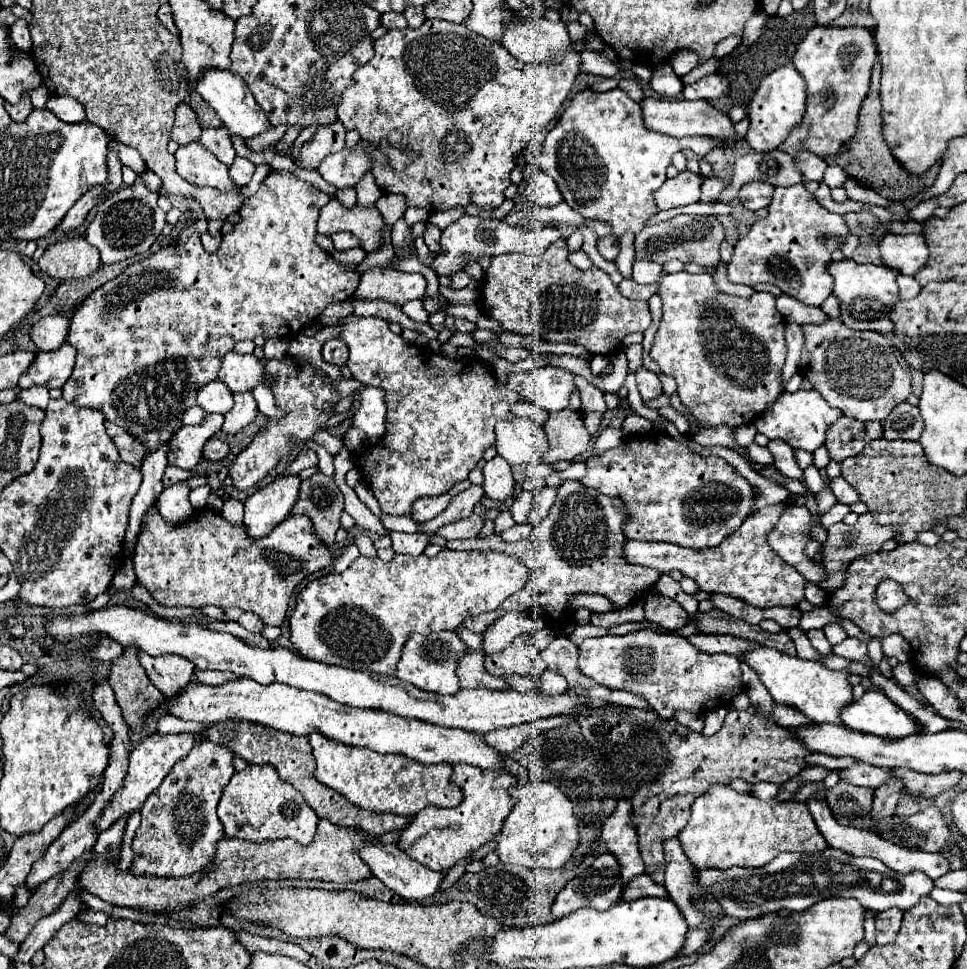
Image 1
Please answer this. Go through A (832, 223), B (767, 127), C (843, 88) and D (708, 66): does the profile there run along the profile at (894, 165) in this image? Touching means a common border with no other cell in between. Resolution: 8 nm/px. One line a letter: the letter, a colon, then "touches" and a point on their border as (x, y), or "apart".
A: apart
B: apart
C: touches (859, 110)
D: apart

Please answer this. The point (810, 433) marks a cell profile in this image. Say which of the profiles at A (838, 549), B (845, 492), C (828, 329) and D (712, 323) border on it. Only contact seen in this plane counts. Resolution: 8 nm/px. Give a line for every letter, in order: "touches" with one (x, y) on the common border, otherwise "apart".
A: apart
B: apart
C: touches (827, 401)
D: touches (769, 407)

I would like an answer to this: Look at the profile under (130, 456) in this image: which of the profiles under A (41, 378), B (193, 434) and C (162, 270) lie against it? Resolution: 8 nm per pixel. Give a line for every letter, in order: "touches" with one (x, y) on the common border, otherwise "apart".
A: apart
B: apart
C: touches (128, 433)

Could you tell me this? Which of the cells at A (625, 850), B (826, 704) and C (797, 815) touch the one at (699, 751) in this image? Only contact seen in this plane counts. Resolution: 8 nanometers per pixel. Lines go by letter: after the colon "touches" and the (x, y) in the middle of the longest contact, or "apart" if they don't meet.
A: touches (635, 832)
B: touches (760, 680)
C: touches (695, 799)

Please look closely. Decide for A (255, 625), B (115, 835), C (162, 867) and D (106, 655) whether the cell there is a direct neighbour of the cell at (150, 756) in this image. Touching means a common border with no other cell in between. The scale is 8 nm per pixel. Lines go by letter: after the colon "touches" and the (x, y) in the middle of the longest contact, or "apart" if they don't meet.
A: apart
B: touches (114, 822)
C: touches (168, 773)
D: apart

